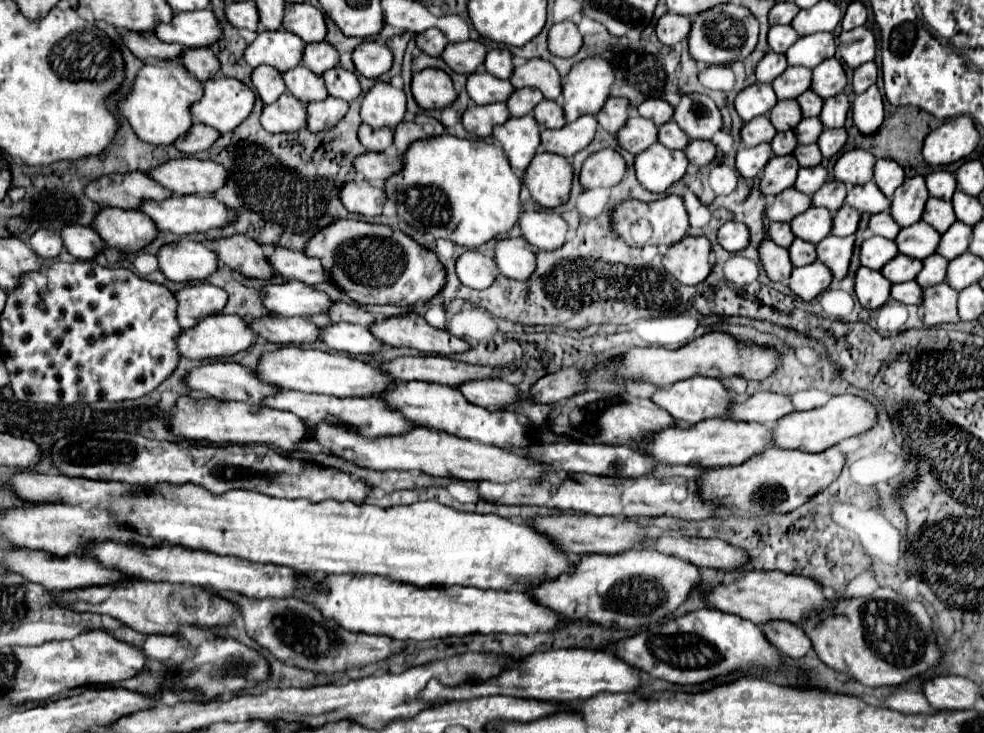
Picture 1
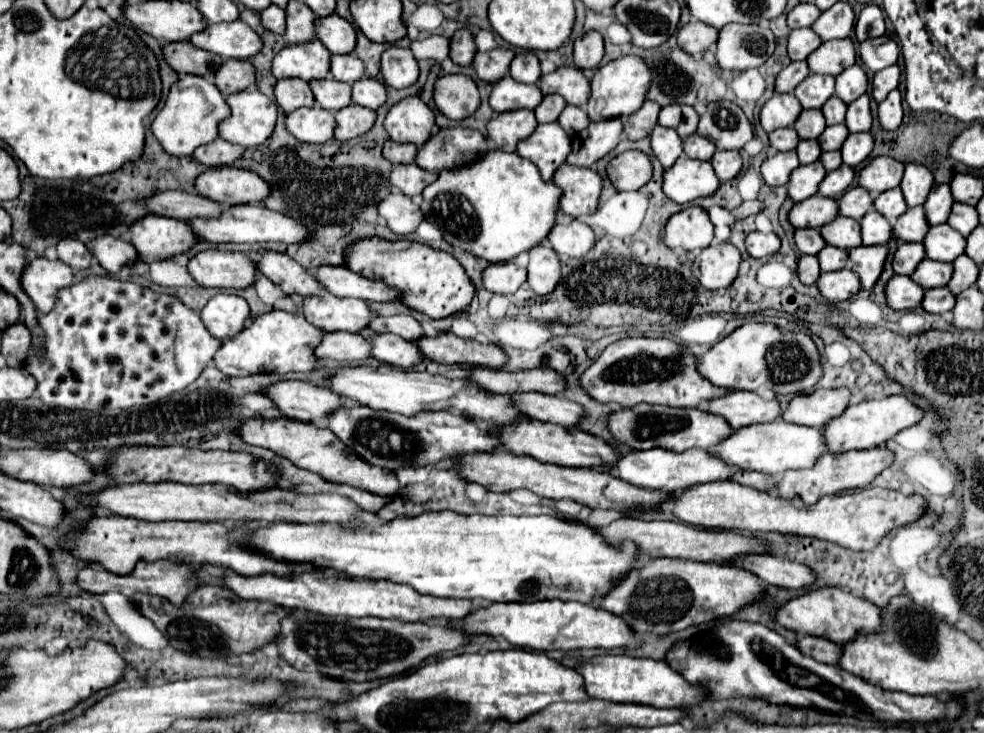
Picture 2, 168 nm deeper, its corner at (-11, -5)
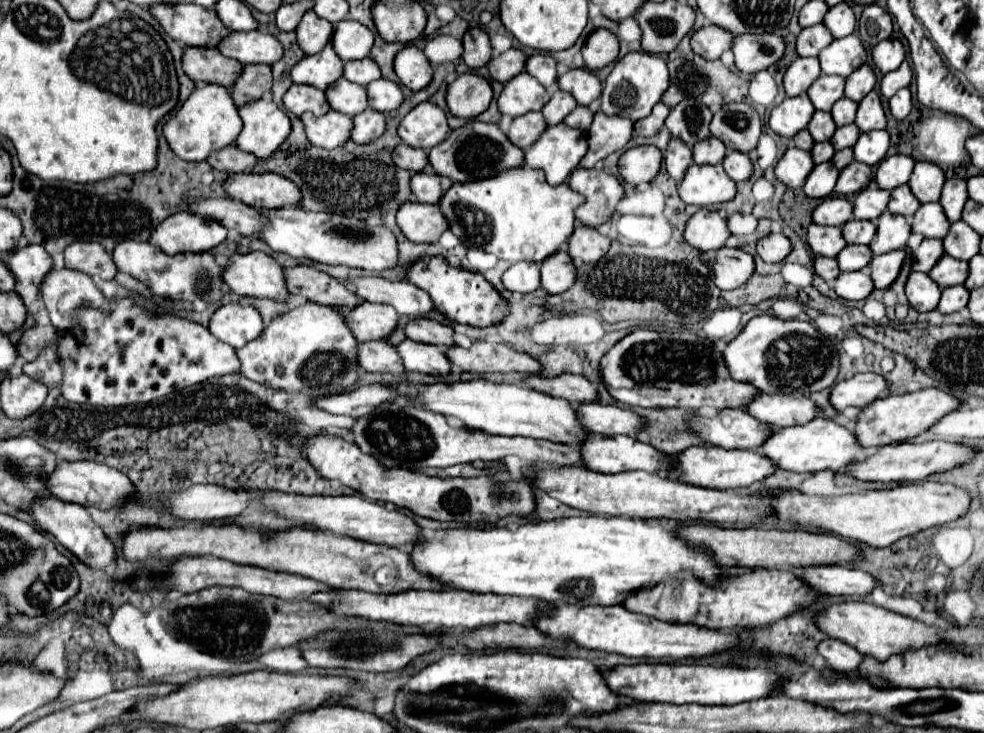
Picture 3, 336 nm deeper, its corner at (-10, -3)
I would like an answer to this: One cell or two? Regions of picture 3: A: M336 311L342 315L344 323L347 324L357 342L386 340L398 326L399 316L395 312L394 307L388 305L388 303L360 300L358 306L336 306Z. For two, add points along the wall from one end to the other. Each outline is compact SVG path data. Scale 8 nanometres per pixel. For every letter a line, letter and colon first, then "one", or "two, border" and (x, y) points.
A: one

